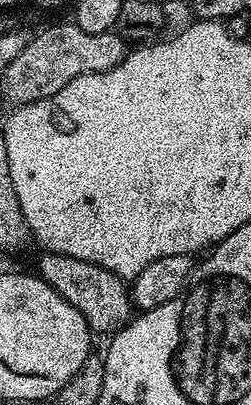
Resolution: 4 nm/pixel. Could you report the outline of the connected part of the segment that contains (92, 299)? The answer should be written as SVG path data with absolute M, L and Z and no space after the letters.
M46 253L46 256L39 261L36 271L48 285L52 285L52 289L56 289L56 293L60 293L60 297L64 297L64 301L68 301L68 305L72 305L82 314L91 332L98 334L99 331L106 337L130 322L131 288L127 280L119 275L113 275L108 269L98 267L95 263L80 261L76 257Z

